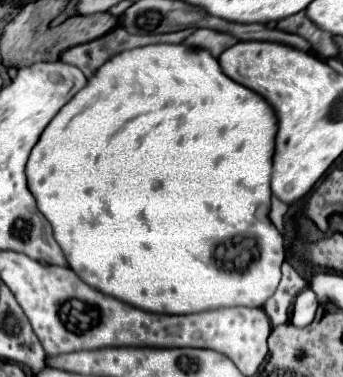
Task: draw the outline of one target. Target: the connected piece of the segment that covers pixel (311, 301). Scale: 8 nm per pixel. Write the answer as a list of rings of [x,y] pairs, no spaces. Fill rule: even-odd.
[[[306,288],[306,290],[296,298],[296,302],[294,302],[290,322],[292,322],[296,328],[308,326],[308,324],[314,320],[314,316],[316,316],[316,308],[318,308],[316,296],[312,294],[310,288]]]

